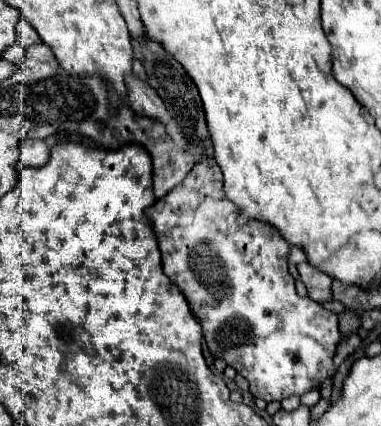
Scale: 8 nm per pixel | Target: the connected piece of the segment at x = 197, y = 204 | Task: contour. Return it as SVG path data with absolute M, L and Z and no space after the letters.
M214 159L196 163L182 183L148 209L148 217L154 221L152 227L158 235L164 273L184 293L194 317L202 325L210 353L234 367L236 373L250 383L250 393L254 397L270 403L292 395L304 395L338 371L332 361L336 345L340 343L338 315L296 293L294 279L288 273L290 245L276 229L256 219L238 225L236 217L240 211L226 199L220 181L222 171Z

